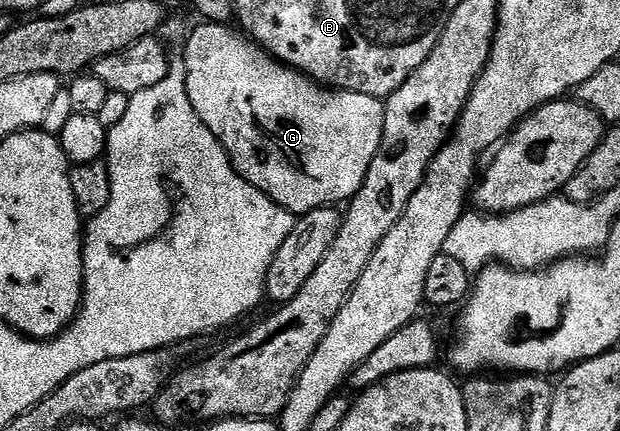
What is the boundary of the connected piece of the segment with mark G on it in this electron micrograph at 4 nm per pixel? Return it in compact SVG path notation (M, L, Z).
M200 24L200 27L188 38L188 47L182 51L182 57L186 64L186 92L190 96L190 104L194 104L194 112L214 132L214 136L222 144L222 148L232 161L232 167L237 170L245 180L254 188L258 188L267 198L274 200L282 208L286 208L293 216L309 214L323 206L336 206L347 203L362 188L366 180L366 172L382 144L382 128L384 127L384 102L374 96L366 96L349 90L338 90L329 88L321 83L312 81L306 74L285 66L283 62L273 58L263 46L256 45L251 38L243 33L232 31L231 25L213 26L211 24Z

